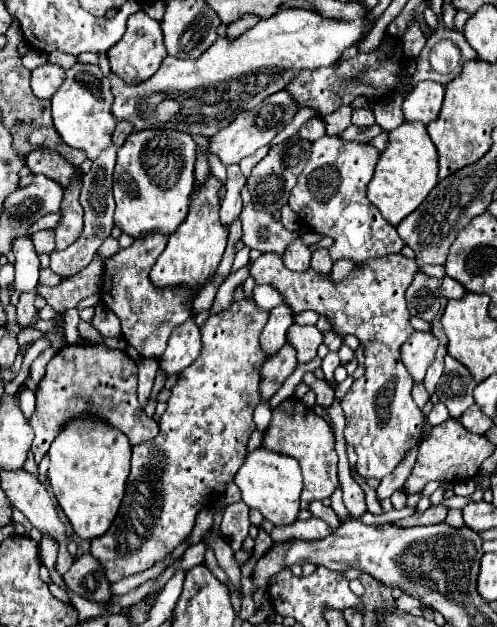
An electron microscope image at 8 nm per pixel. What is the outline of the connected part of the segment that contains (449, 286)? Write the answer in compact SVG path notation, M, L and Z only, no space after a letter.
M445 277L445 279L441 281L441 293L443 293L447 299L461 299L467 291L465 291L465 287L463 287L459 281L455 281L455 279L451 279L451 277Z

